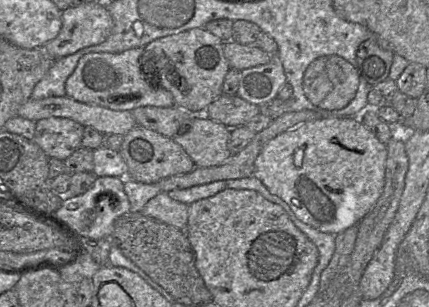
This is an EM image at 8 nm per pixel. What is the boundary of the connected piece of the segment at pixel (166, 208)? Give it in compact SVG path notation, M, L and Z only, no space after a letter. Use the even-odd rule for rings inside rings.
M160 192L145 204L141 212L178 229L186 230L189 205L172 199L167 192Z

